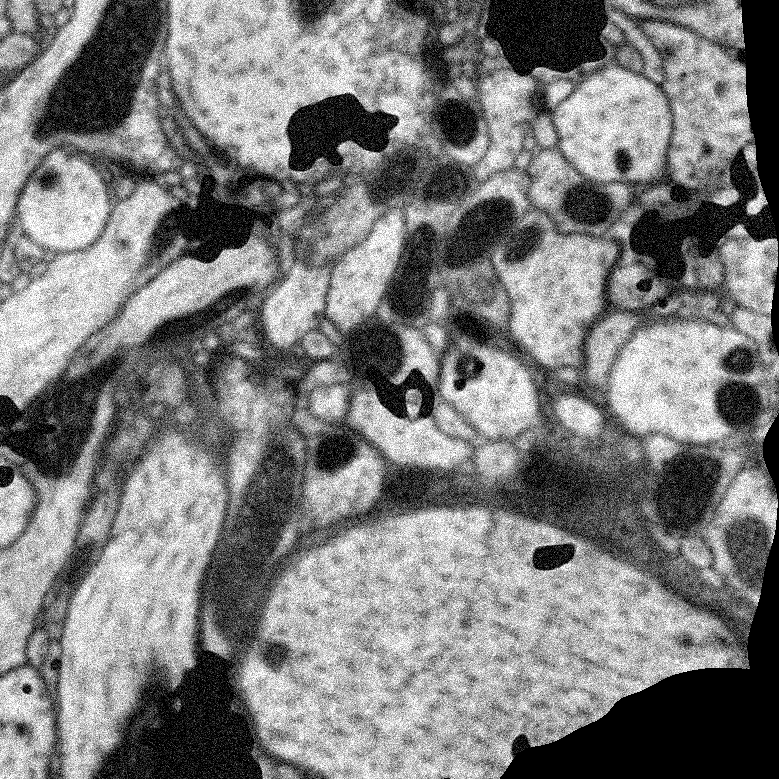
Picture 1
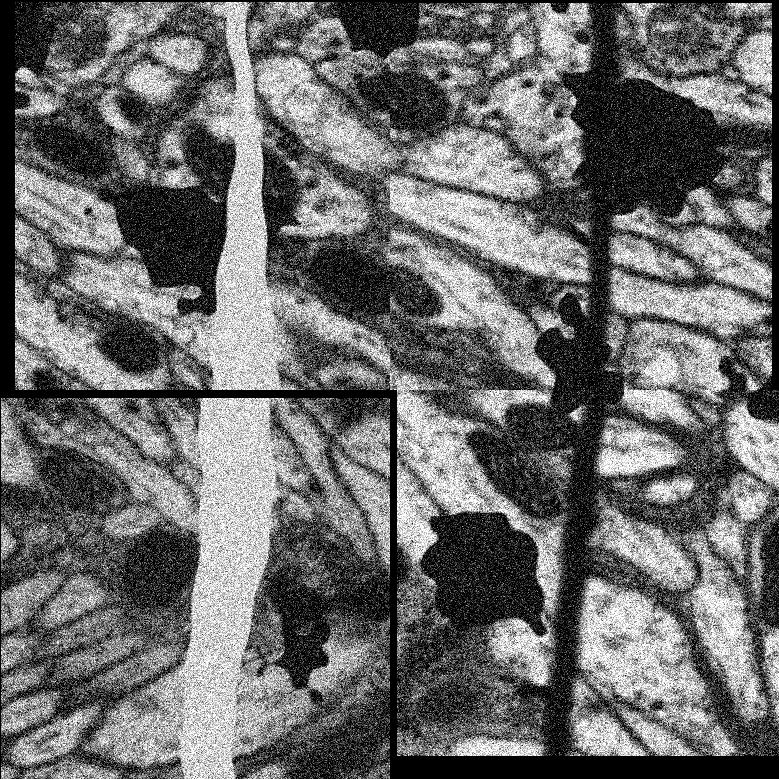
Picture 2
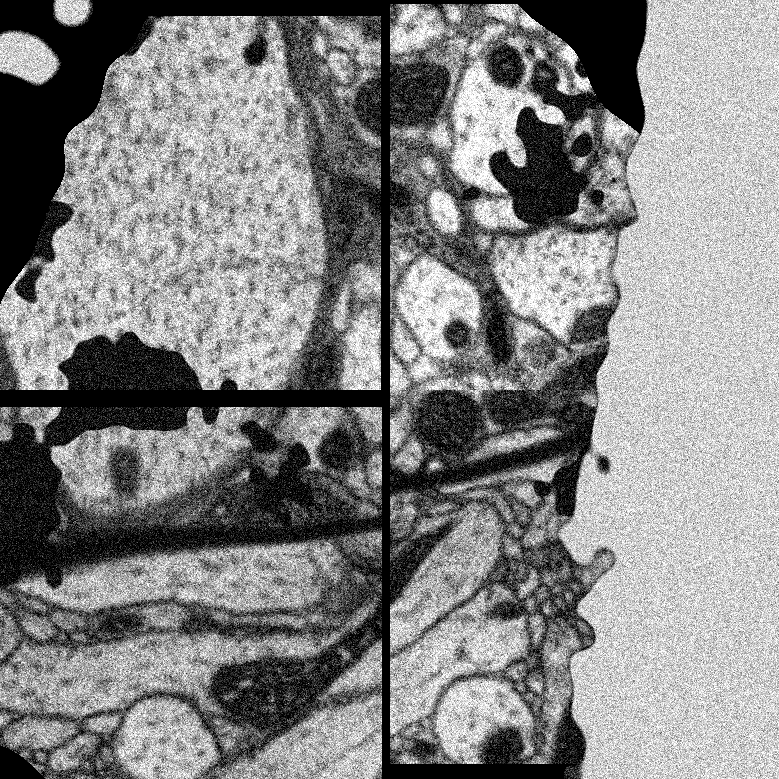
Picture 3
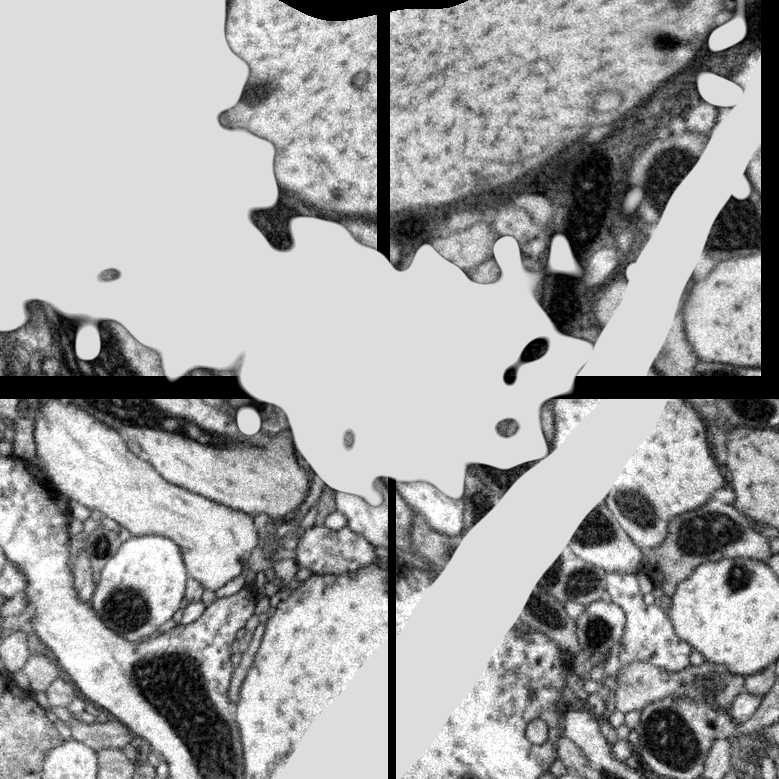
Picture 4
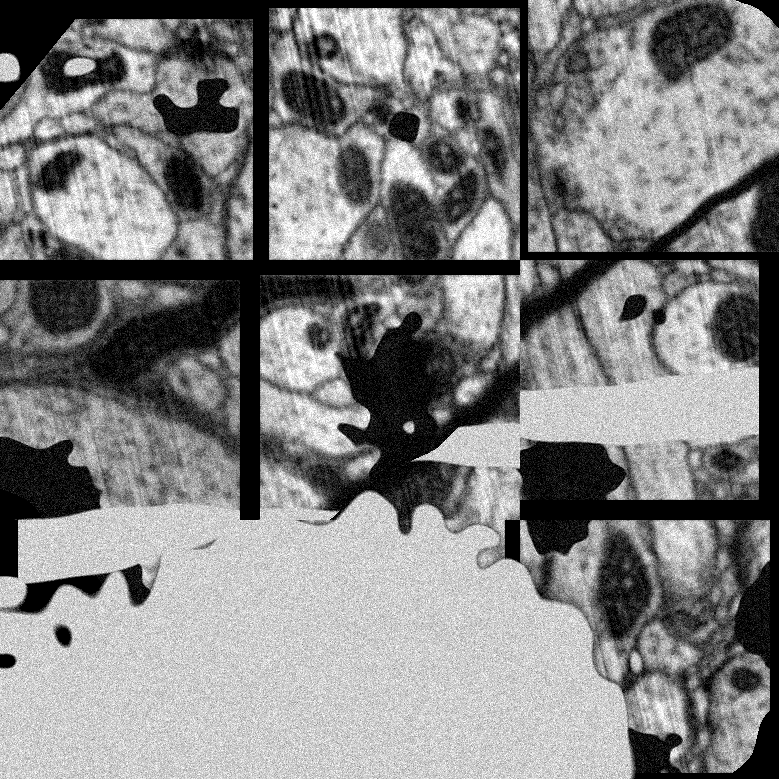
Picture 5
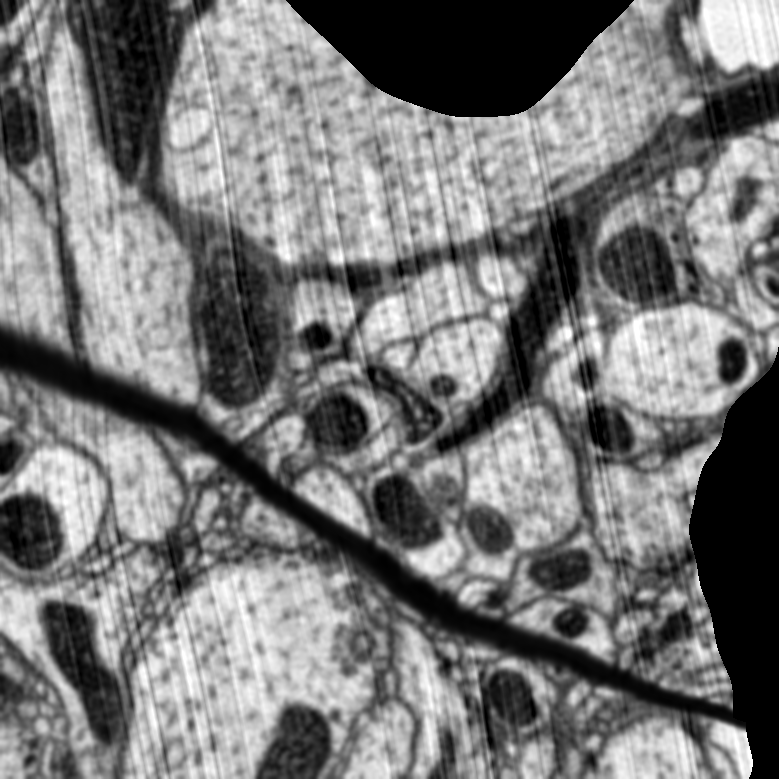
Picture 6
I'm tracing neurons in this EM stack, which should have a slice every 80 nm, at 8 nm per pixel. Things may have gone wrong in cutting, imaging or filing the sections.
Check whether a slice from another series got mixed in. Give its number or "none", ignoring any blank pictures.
2

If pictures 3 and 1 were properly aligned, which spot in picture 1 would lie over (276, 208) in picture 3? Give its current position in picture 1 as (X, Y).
(545, 575)

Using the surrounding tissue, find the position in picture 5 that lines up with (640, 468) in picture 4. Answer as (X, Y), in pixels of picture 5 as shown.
(324, 208)

